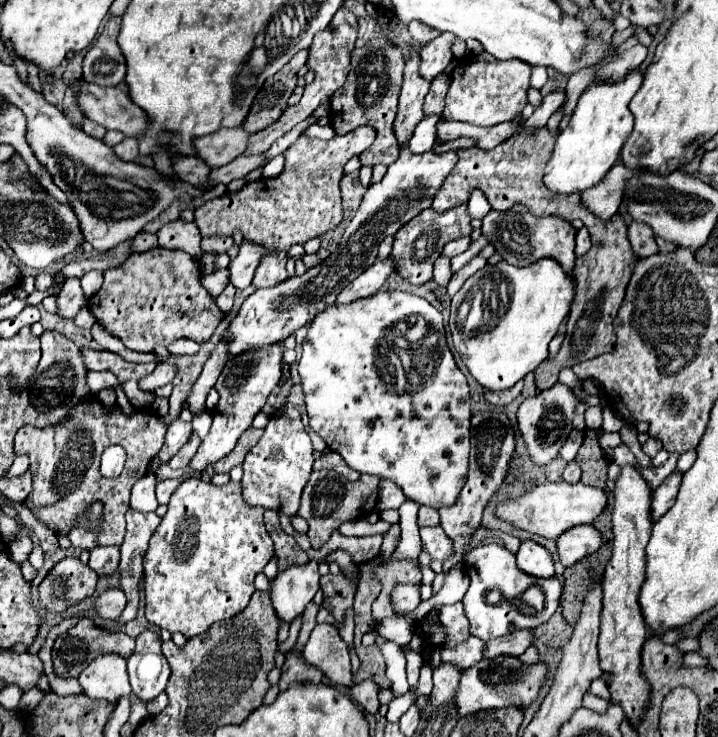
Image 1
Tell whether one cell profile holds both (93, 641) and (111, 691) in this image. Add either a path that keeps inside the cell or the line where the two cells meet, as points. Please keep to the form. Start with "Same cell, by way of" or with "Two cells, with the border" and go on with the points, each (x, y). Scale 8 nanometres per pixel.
Two cells, with the border (78, 679), (78, 676), (80, 676), (82, 670), (85, 670), (98, 656), (104, 654), (117, 654), (118, 656), (127, 659)

